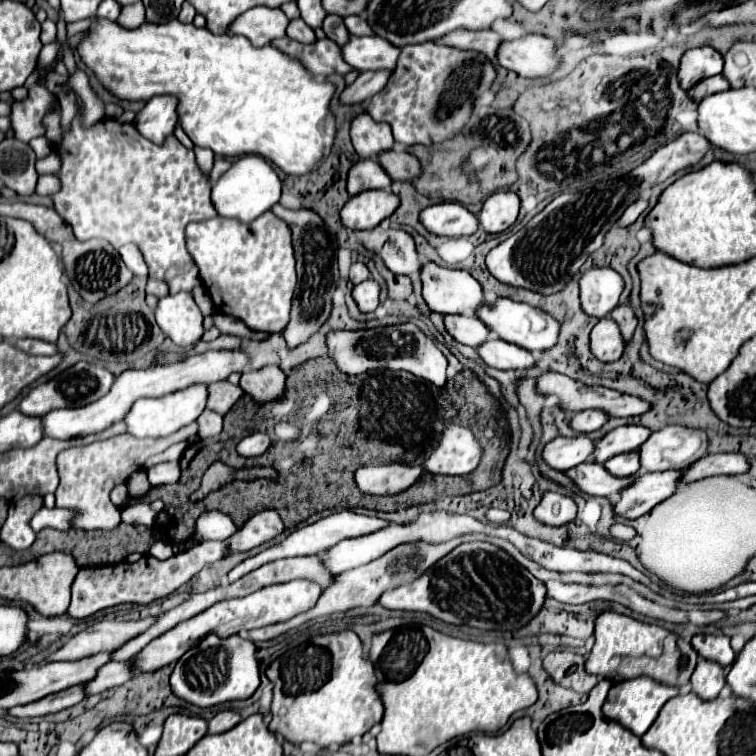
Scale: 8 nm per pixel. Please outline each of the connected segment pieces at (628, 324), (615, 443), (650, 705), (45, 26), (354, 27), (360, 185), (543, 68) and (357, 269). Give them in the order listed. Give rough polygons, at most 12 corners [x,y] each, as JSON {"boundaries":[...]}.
{"boundaries":[[[626,304],[612,310],[612,320],[620,326],[622,338],[632,340],[638,320]],[[618,426],[596,440],[594,462],[634,452],[650,436],[644,426]],[[648,676],[614,684],[604,716],[642,736],[678,688]],[[52,20],[42,22],[42,44],[56,38],[56,24]],[[346,16],[344,24],[352,36],[372,36],[362,16]],[[374,158],[352,164],[346,190],[388,190],[392,178]],[[528,34],[500,44],[500,66],[550,76],[556,40]],[[362,262],[350,266],[350,282],[360,284],[370,278]]]}

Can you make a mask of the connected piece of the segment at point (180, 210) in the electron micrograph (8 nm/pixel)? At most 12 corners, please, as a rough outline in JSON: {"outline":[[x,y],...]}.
{"outline":[[104,118],[62,136],[52,196],[78,240],[138,244],[192,292],[184,228],[216,216],[174,134]]}

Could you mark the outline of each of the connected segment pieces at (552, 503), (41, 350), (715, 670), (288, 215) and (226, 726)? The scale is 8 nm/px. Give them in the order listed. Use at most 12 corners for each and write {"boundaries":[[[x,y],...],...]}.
{"boundaries":[[[546,492],[534,510],[538,522],[564,526],[576,518],[568,496]],[[18,340],[16,348],[28,354],[52,356],[56,344],[44,340]],[[700,658],[692,692],[714,700],[726,684],[726,670]],[[312,210],[272,212],[292,228],[298,286],[292,350],[326,322],[338,286],[336,240]],[[222,710],[208,722],[208,734],[222,734],[240,722],[234,710]]]}

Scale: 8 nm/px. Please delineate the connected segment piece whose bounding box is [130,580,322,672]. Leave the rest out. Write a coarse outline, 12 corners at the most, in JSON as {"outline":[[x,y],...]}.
{"outline":[[308,580],[218,602],[154,638],[136,672],[178,662],[208,634],[228,638],[310,610]]}

